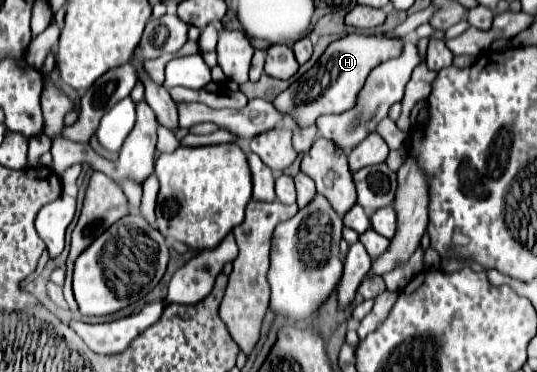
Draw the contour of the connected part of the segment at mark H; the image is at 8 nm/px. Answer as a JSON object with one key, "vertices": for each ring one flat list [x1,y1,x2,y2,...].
{"vertices":[[349,33,325,49,325,53,319,57,317,65,309,69,305,75,299,77,297,83,291,83,283,93,279,93,273,101,273,105,293,121,297,121,297,127,309,127,317,121,321,115,335,115,351,109,355,105,355,97,359,95,359,89,363,89,365,79,373,67,379,63,397,57,403,51,403,39,399,37,385,37,385,35,359,35]]}

